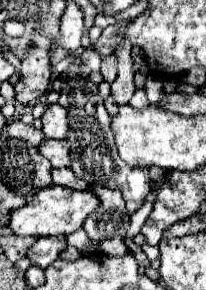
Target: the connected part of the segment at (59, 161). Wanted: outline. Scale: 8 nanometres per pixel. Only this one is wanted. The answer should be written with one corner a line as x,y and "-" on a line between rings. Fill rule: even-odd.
45,140
37,150
41,156
45,156
53,164
53,168
69,166
69,144
67,144
67,140

